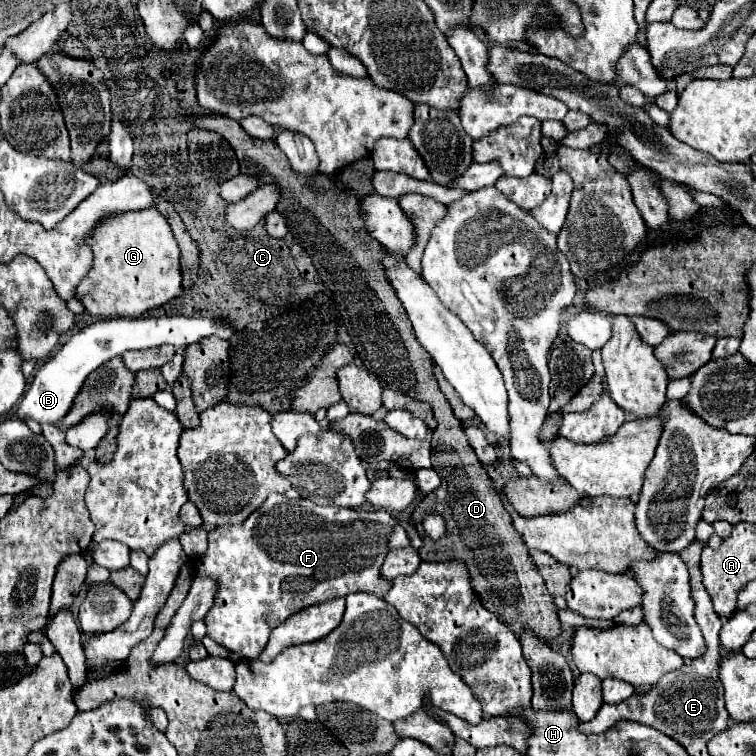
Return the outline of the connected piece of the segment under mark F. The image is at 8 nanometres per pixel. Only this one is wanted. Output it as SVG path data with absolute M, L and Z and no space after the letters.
M270 495L260 509L256 509L244 523L240 525L224 525L224 527L216 527L208 533L208 553L204 557L198 557L194 561L194 567L196 567L196 573L198 575L210 575L214 577L218 583L220 583L220 591L216 595L216 601L214 601L214 607L206 613L206 627L208 627L208 637L214 639L216 643L224 645L228 651L236 651L240 655L244 655L246 659L254 661L258 659L258 655L262 653L262 649L266 647L266 641L268 641L268 635L270 631L280 625L284 619L288 619L292 613L298 613L300 609L304 607L310 607L310 605L316 605L316 603L322 603L322 601L330 601L330 599L336 599L336 597L346 597L350 593L372 593L372 595L378 595L378 597L384 597L390 589L390 583L380 577L380 565L386 557L386 553L394 547L408 547L410 545L410 537L408 533L400 527L400 523L388 513L388 511L362 511L362 509L344 509L344 507L336 507L336 505L326 505L326 507L320 507L320 505L314 505L312 501L308 499L288 499L286 495Z

